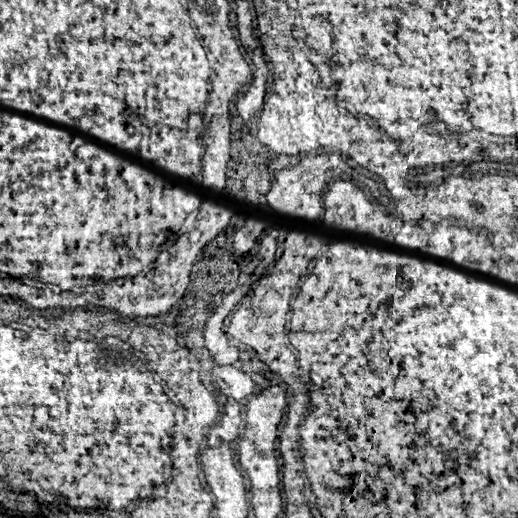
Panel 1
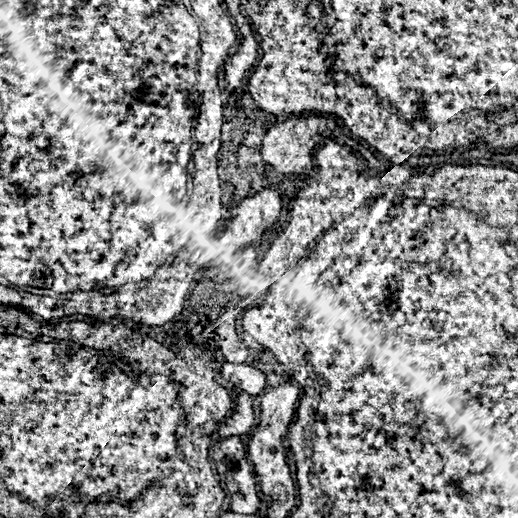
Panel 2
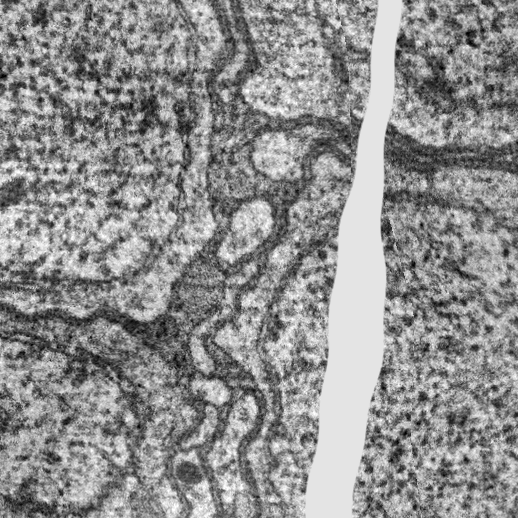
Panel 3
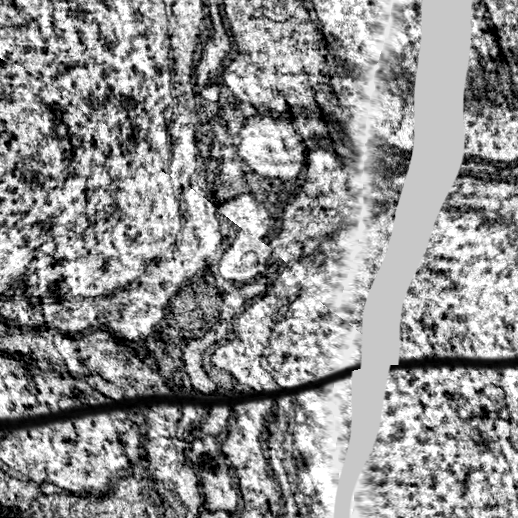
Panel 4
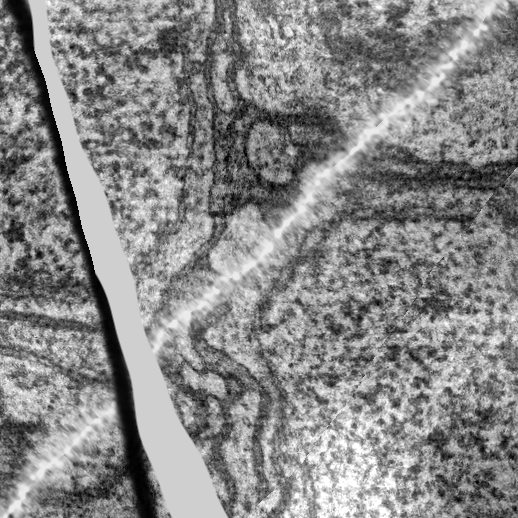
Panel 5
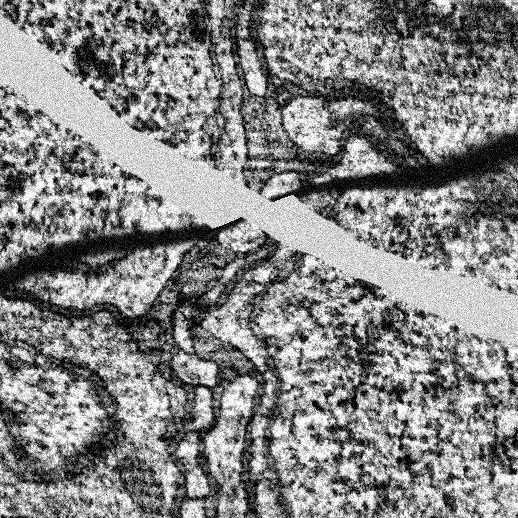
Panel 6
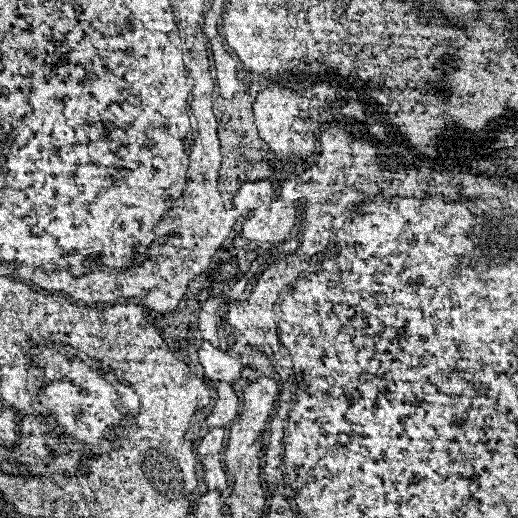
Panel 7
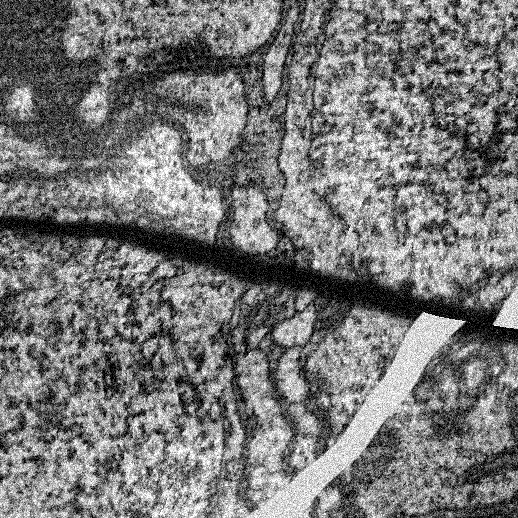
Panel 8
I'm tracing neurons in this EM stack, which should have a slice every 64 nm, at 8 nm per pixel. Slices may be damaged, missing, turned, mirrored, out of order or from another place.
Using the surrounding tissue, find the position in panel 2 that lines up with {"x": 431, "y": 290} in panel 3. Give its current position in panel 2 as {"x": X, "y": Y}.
{"x": 410, "y": 286}

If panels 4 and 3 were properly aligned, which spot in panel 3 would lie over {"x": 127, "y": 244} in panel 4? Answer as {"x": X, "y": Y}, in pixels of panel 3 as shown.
{"x": 129, "y": 226}

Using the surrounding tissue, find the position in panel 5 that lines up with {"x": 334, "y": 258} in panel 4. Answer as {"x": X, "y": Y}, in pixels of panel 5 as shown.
{"x": 341, "y": 253}

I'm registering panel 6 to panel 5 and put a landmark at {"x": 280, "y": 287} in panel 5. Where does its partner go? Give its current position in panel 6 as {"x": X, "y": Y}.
{"x": 286, "y": 275}

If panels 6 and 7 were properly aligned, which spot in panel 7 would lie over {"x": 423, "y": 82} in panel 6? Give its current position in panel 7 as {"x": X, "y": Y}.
{"x": 397, "y": 70}

